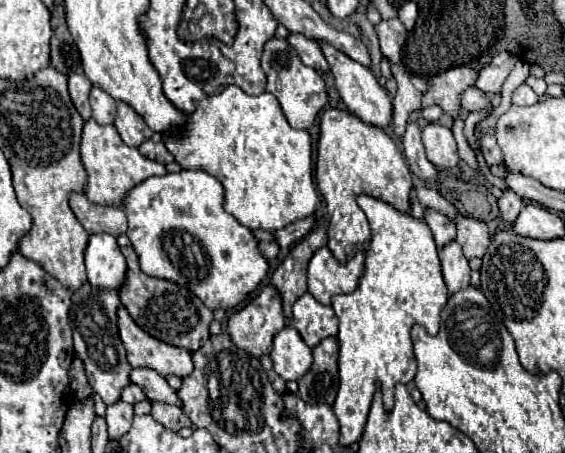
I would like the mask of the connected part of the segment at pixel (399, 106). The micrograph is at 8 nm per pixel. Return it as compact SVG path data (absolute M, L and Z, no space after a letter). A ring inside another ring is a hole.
M392 64L392 74L398 80L398 92L396 92L394 102L392 102L394 104L394 120L392 120L392 124L394 124L394 134L402 136L404 130L406 130L408 116L414 110L422 110L422 104L420 104L422 92L414 88L408 74L400 66Z

